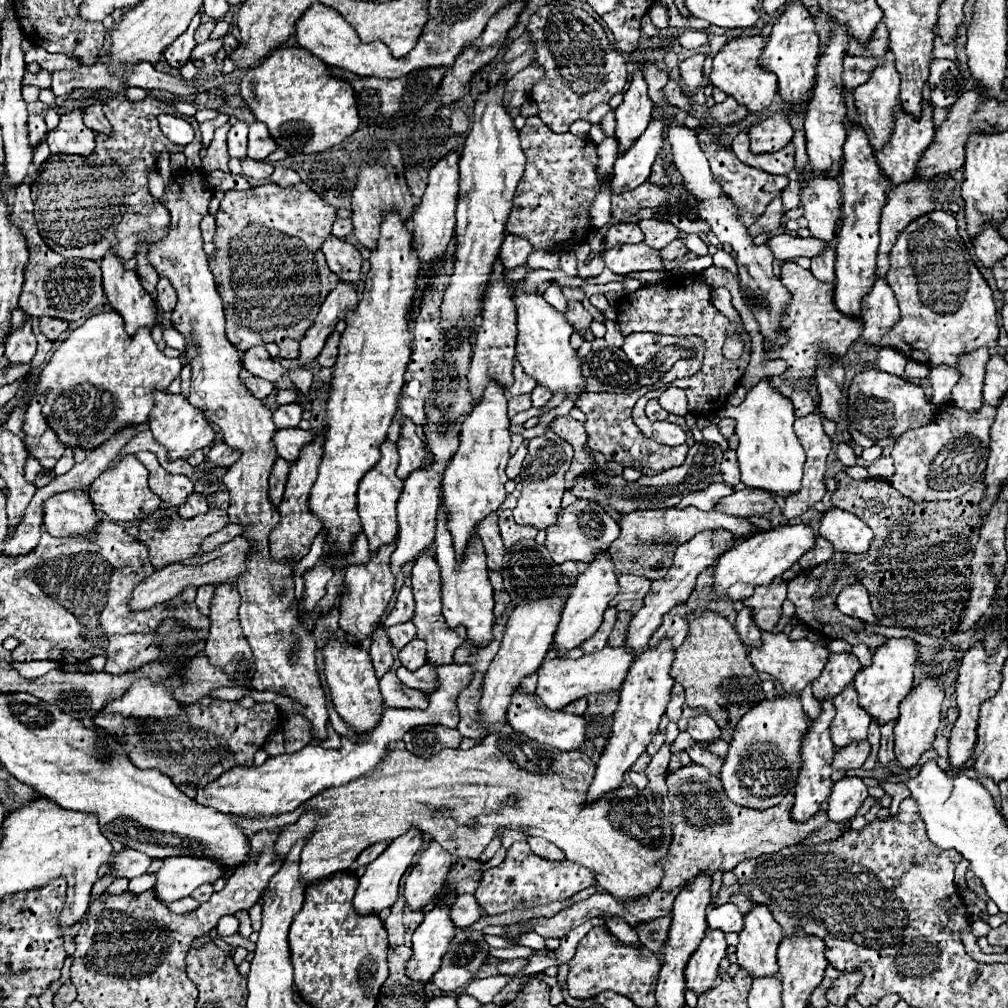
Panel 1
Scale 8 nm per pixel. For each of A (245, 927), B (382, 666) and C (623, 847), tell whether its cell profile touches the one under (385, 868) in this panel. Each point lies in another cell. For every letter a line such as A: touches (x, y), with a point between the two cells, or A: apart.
A: apart
B: apart
C: touches (407, 830)

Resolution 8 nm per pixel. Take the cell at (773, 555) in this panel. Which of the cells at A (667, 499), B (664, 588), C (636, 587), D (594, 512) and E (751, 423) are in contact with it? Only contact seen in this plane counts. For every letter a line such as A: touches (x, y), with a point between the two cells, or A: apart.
A: apart
B: touches (724, 552)
C: apart
D: apart
E: apart

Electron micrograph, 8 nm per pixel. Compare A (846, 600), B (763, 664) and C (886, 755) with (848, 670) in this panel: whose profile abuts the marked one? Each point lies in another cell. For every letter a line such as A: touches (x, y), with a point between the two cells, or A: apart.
A: apart
B: touches (822, 670)
C: apart

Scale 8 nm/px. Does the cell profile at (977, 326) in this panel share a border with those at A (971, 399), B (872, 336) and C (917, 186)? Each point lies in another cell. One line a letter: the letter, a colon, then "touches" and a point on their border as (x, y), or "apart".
A: touches (972, 350)
B: touches (897, 306)
C: touches (903, 229)

